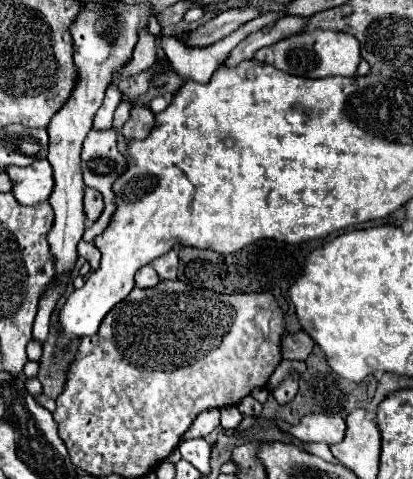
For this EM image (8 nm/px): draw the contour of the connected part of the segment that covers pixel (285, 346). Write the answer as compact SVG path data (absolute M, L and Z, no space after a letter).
M294 332L286 334L282 338L282 358L284 360L306 360L308 354L312 352L312 338L306 332Z

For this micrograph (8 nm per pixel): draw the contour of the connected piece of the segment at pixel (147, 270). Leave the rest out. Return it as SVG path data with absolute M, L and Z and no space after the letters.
M144 266L144 268L140 268L136 272L136 286L138 288L152 288L158 282L160 282L160 278L158 278L158 274L156 274L156 270L152 266Z

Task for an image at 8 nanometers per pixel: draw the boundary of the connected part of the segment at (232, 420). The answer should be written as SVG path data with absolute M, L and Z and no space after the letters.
M236 406L222 408L222 428L236 428L242 422L242 414L238 412Z

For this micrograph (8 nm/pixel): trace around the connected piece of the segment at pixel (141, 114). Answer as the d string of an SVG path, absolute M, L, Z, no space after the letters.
M134 106L130 120L120 132L130 142L130 140L144 140L152 132L152 128L154 128L154 114L150 112L150 108Z

